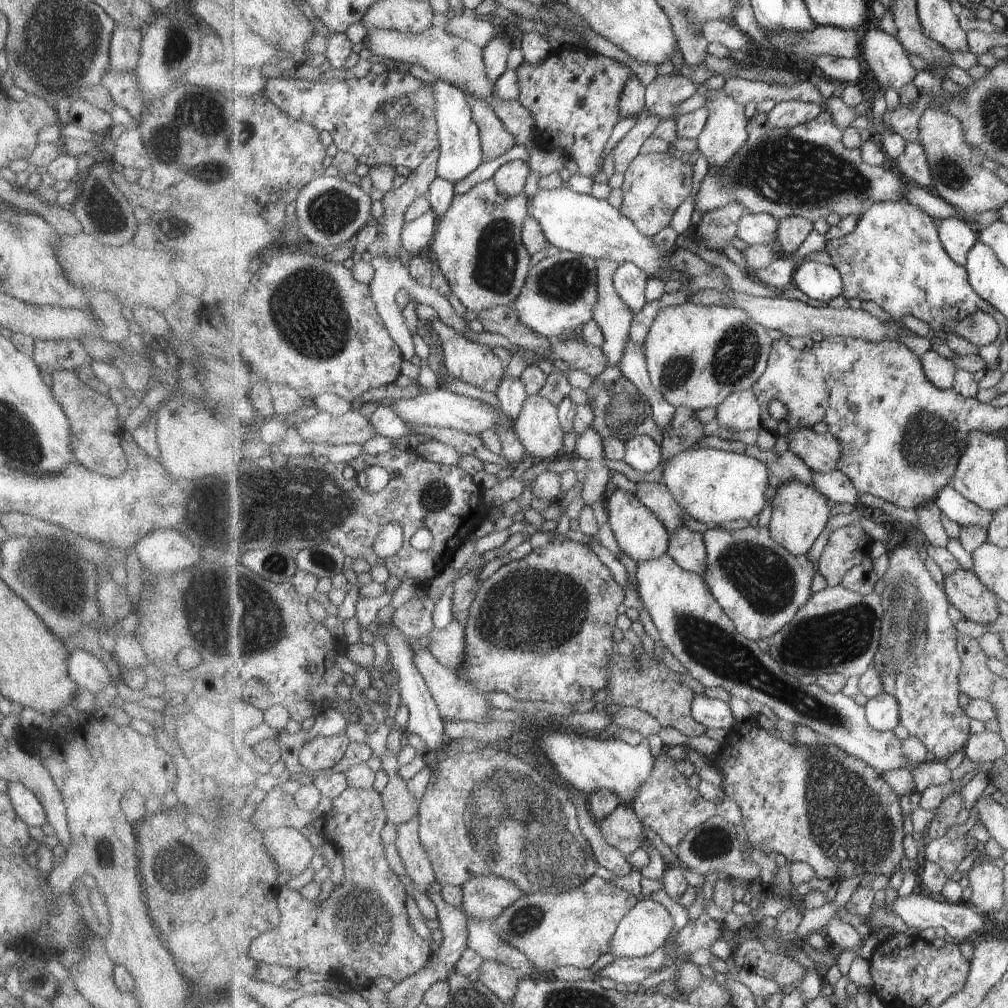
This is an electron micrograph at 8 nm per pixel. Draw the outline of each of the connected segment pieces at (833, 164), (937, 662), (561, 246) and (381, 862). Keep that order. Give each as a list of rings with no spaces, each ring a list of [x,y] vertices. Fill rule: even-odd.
[[[826,108],[817,118],[793,128],[770,127],[767,113],[755,113],[749,121],[750,135],[746,144],[727,164],[712,166],[700,184],[695,206],[703,216],[737,201],[751,213],[767,213],[778,221],[782,218],[805,217],[815,222],[827,218],[833,212],[841,218],[849,215],[860,218],[875,203],[907,201],[904,198],[907,182],[895,167],[888,169],[867,164],[863,160],[861,148],[848,149],[842,141],[844,130],[835,124],[832,112]]]
[[[908,543],[888,551],[889,566],[881,578],[884,582],[881,650],[873,666],[877,666],[883,679],[884,692],[895,695],[899,701],[900,724],[937,758],[947,758],[963,750],[972,735],[972,719],[959,704],[960,633],[949,616],[952,604],[946,590],[925,568],[917,549],[916,543]]]
[[[566,184],[557,189],[539,189],[533,198],[528,198],[530,216],[541,224],[543,232],[550,242],[553,250],[571,251],[591,258],[609,258],[620,265],[626,262],[636,264],[649,276],[657,279],[664,275],[671,275],[670,252],[657,248],[653,240],[639,230],[639,227],[627,216],[623,216],[615,206],[611,206],[606,199],[597,199],[588,194],[579,194],[570,190]]]
[[[348,786],[347,790],[332,802],[332,808],[324,815],[324,819],[325,837],[338,847],[344,856],[343,882],[335,887],[328,899],[320,903],[305,897],[300,891],[289,890],[286,886],[281,887],[278,905],[282,921],[275,930],[263,933],[251,943],[250,959],[296,971],[328,974],[331,980],[349,984],[355,993],[371,986],[377,978],[389,977],[396,983],[403,982],[407,977],[426,967],[433,958],[433,950],[431,942],[419,936],[412,927],[406,903],[408,894],[399,876],[391,870],[385,854],[381,830],[388,822],[388,812],[382,794],[373,789]]]

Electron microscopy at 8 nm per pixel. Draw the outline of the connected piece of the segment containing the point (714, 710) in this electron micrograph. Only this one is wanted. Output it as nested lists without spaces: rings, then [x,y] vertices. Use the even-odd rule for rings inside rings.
[[[697,695],[692,702],[692,714],[697,722],[713,730],[726,729],[731,732],[737,727],[735,716],[727,701]]]

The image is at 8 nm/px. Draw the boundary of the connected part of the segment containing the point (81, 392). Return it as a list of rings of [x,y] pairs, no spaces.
[[[53,371],[50,375],[51,396],[68,420],[73,460],[103,476],[119,476],[125,470],[126,457],[120,440],[123,420],[117,416],[117,407],[111,403],[108,395],[99,394],[85,386],[73,371]]]

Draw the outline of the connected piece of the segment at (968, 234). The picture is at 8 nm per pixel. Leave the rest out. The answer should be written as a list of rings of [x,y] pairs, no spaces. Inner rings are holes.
[[[949,217],[940,224],[939,232],[945,250],[965,267],[969,251],[980,241],[977,228],[965,219]]]

